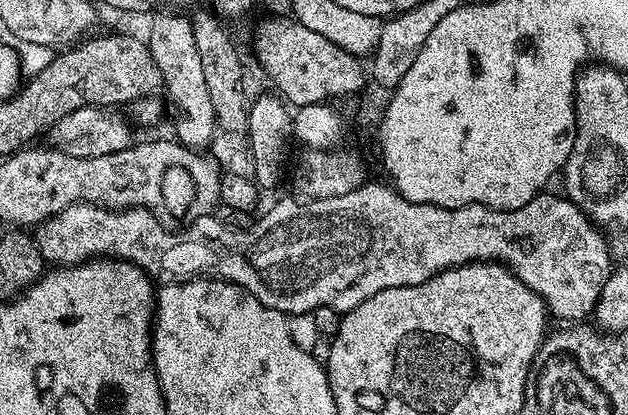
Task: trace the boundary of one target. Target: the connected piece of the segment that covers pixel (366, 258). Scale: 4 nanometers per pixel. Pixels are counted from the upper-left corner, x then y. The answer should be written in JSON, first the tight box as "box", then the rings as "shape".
{"box":[36,181,612,321],"shape":[[[366,181],[363,182],[362,186],[352,189],[348,193],[337,195],[336,197],[328,197],[327,199],[311,199],[309,201],[299,201],[297,198],[294,198],[295,200],[282,199],[275,207],[268,208],[263,213],[262,219],[261,215],[255,218],[252,229],[248,229],[247,231],[237,231],[235,227],[230,226],[229,223],[214,215],[205,215],[204,217],[200,217],[195,223],[188,223],[181,229],[171,230],[171,228],[164,226],[151,211],[146,211],[143,207],[111,209],[109,207],[98,207],[95,203],[73,203],[71,207],[65,207],[64,210],[57,211],[50,218],[45,219],[43,223],[37,224],[36,242],[38,252],[42,254],[43,260],[54,267],[74,267],[77,263],[88,263],[92,259],[109,257],[112,259],[125,259],[127,263],[135,263],[137,267],[141,267],[150,276],[151,280],[161,281],[163,284],[186,283],[190,279],[222,279],[226,283],[238,284],[249,295],[254,295],[264,305],[268,305],[272,309],[282,312],[287,317],[292,315],[309,315],[318,307],[331,307],[332,309],[345,313],[356,309],[356,305],[368,301],[368,297],[372,297],[384,289],[415,287],[424,281],[428,281],[433,275],[437,275],[439,271],[446,270],[447,267],[459,267],[465,263],[476,263],[479,261],[493,261],[495,263],[502,263],[504,266],[510,268],[516,277],[520,277],[520,281],[524,281],[524,285],[528,285],[528,289],[532,289],[532,293],[539,295],[546,302],[547,312],[553,318],[555,315],[558,319],[566,319],[562,321],[582,321],[585,320],[582,319],[585,315],[587,318],[593,312],[594,306],[598,303],[598,298],[604,289],[604,285],[608,281],[612,270],[610,251],[606,248],[605,241],[602,240],[601,235],[598,233],[599,228],[591,225],[592,220],[589,215],[584,214],[575,203],[571,203],[569,199],[563,197],[561,194],[558,194],[559,196],[550,194],[543,193],[538,195],[532,201],[528,201],[528,205],[524,205],[520,209],[512,209],[511,211],[501,211],[500,209],[492,209],[484,205],[437,207],[431,203],[413,203],[402,196],[401,193],[395,191],[393,186],[386,184],[385,187],[382,183],[370,183],[370,181]]]}

